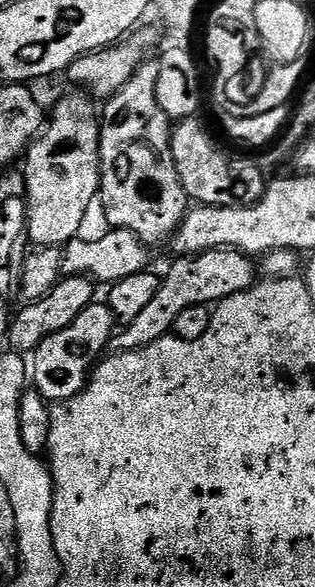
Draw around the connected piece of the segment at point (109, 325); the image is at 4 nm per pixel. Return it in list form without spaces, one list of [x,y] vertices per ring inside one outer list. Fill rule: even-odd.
[[[96,300],[88,308],[84,308],[84,312],[80,312],[80,316],[76,316],[76,320],[72,320],[72,324],[68,324],[68,328],[64,328],[60,332],[56,332],[52,336],[48,336],[40,343],[37,350],[32,354],[32,386],[37,390],[47,402],[57,404],[66,402],[72,396],[76,396],[86,383],[90,380],[90,375],[96,363],[107,353],[110,345],[110,339],[116,333],[116,319],[111,312],[109,305],[105,301]]]

